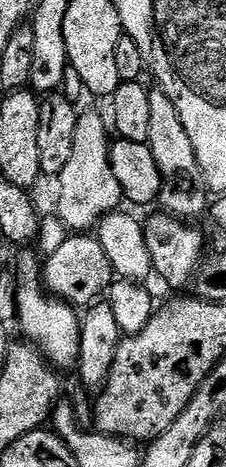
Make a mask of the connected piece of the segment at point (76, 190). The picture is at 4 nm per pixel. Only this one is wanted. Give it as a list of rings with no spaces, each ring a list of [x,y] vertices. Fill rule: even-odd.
[[[80,114],[78,128],[74,128],[74,149],[66,168],[58,176],[60,182],[60,199],[56,210],[60,218],[72,232],[88,232],[100,225],[105,214],[121,209],[125,201],[118,180],[114,180],[114,168],[110,164],[110,126],[100,114]],[[105,122],[105,123],[104,123]]]

